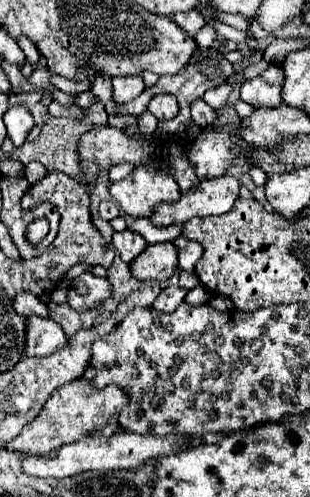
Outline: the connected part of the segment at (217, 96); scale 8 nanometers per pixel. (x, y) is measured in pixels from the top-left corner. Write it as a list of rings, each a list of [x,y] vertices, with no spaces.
[[[223,83],[223,85],[215,87],[215,89],[209,89],[209,91],[203,95],[203,99],[205,99],[211,107],[221,109],[221,107],[227,105],[227,97],[229,97],[231,91],[233,91],[233,85],[231,85],[231,83]]]

